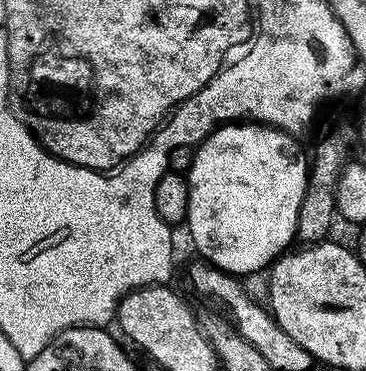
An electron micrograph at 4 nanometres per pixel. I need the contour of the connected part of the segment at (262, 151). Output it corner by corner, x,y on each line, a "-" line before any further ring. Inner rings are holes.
221,124
195,147
192,166
186,171
190,204
186,227
203,261
233,276
267,271
293,245
298,208
308,187
309,155
287,130
267,124

